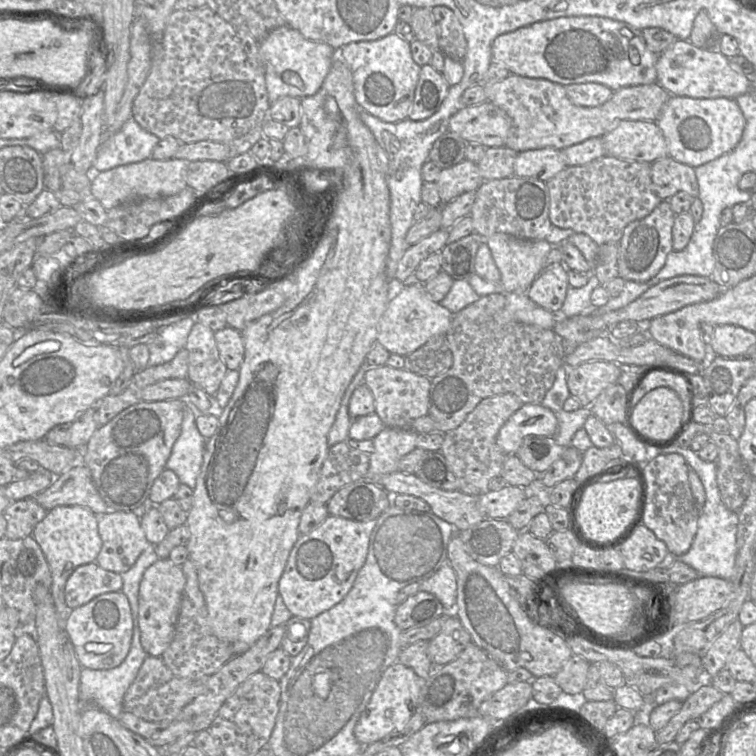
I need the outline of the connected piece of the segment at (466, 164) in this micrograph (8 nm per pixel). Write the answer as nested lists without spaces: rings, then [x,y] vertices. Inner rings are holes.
[[[467,159],[454,166],[441,169],[435,181],[441,205],[452,201],[465,192],[477,190],[483,181],[477,163]]]

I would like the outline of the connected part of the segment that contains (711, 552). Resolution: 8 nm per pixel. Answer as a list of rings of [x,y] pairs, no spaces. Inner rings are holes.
[[[677,444],[657,449],[655,453],[678,453],[682,455],[689,467],[700,477],[706,494],[705,503],[701,508],[698,519],[698,529],[689,550],[681,556],[676,556],[668,551],[665,558],[657,565],[657,567],[668,569],[677,559],[680,559],[694,568],[700,576],[713,576],[732,580],[735,575],[735,560],[737,556],[736,536],[739,517],[737,512],[729,510],[721,500],[717,484],[716,461],[705,461],[699,457],[697,452],[691,450],[690,447],[682,448]]]

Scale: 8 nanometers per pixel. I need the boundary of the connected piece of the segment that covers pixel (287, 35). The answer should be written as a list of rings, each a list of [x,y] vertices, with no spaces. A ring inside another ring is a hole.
[[[288,24],[273,29],[259,44],[270,105],[284,96],[302,99],[316,94],[338,52],[327,43],[307,39]]]

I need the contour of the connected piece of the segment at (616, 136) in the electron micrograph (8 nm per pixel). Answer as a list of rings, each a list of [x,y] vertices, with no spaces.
[[[625,120],[602,137],[606,156],[653,163],[668,156],[665,137],[655,121]]]

